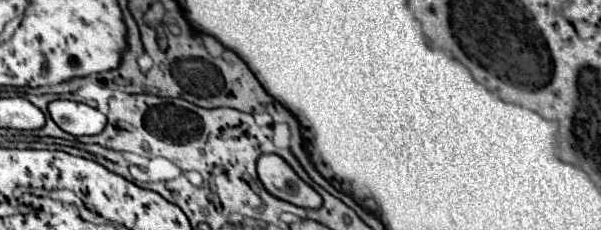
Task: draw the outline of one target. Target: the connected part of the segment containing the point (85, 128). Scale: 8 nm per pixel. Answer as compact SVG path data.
M71 100L49 102L49 114L61 130L73 136L99 134L107 124L105 114L101 114L97 108L91 108L81 102L71 102Z

